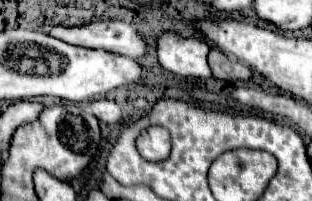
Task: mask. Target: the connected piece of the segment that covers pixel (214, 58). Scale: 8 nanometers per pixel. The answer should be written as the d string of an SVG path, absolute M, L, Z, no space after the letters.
M218 48L210 50L208 64L210 64L212 76L218 80L248 80L252 76L250 68L246 68L242 62L236 62L236 64L230 62L230 58Z

